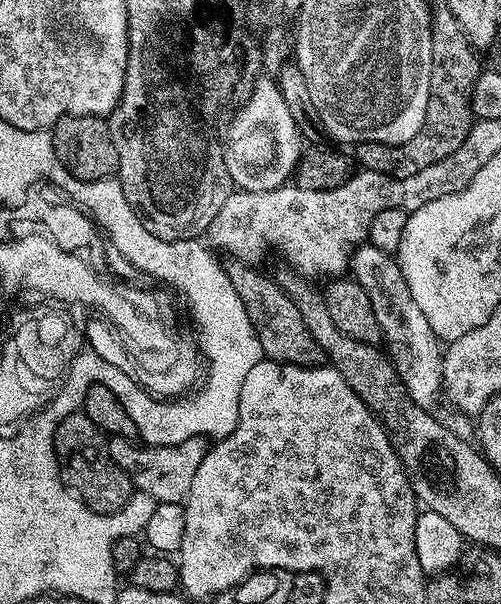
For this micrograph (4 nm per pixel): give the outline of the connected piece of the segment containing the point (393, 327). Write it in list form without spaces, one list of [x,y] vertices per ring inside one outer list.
[[[365,242],[351,252],[350,275],[370,299],[370,309],[374,309],[383,350],[392,360],[402,385],[406,385],[409,397],[420,407],[435,408],[435,403],[441,402],[444,385],[442,341],[434,329],[430,329],[426,313],[422,313],[414,297],[410,297],[410,289],[406,286],[406,277],[402,277],[400,264],[389,252]]]

